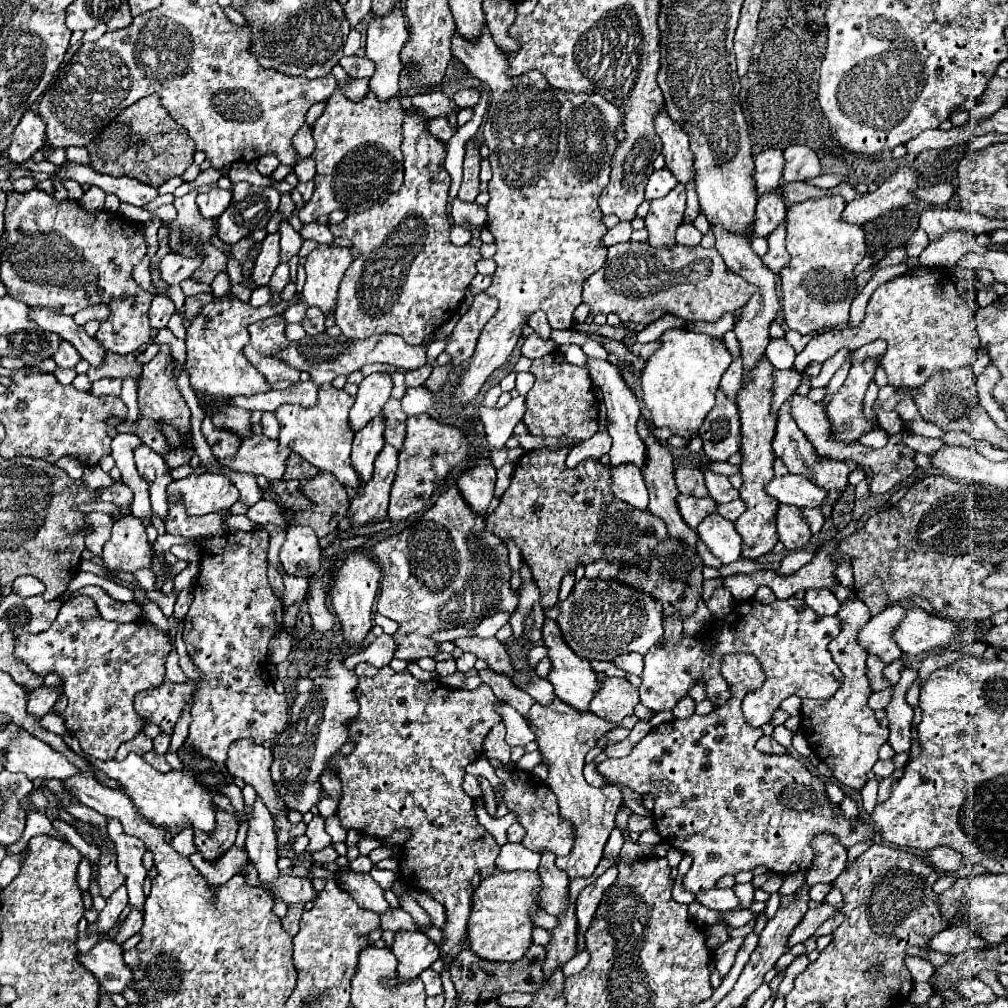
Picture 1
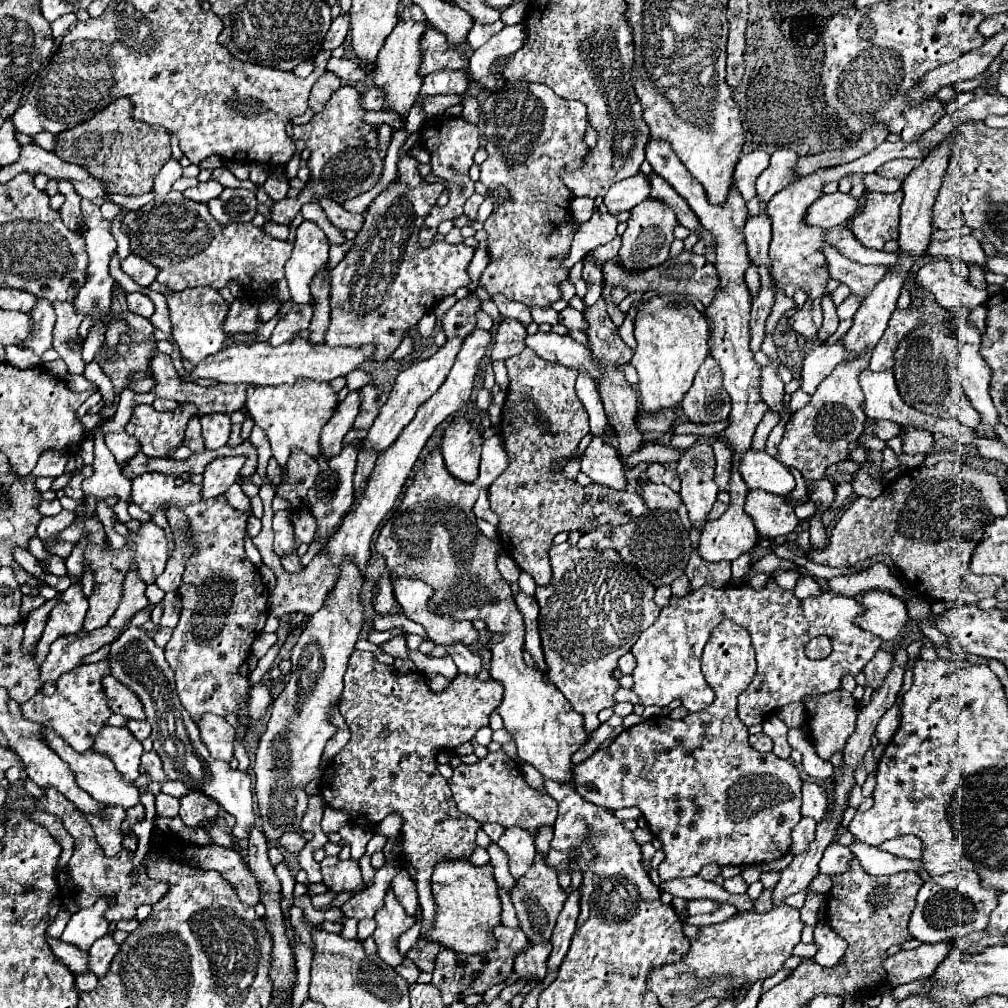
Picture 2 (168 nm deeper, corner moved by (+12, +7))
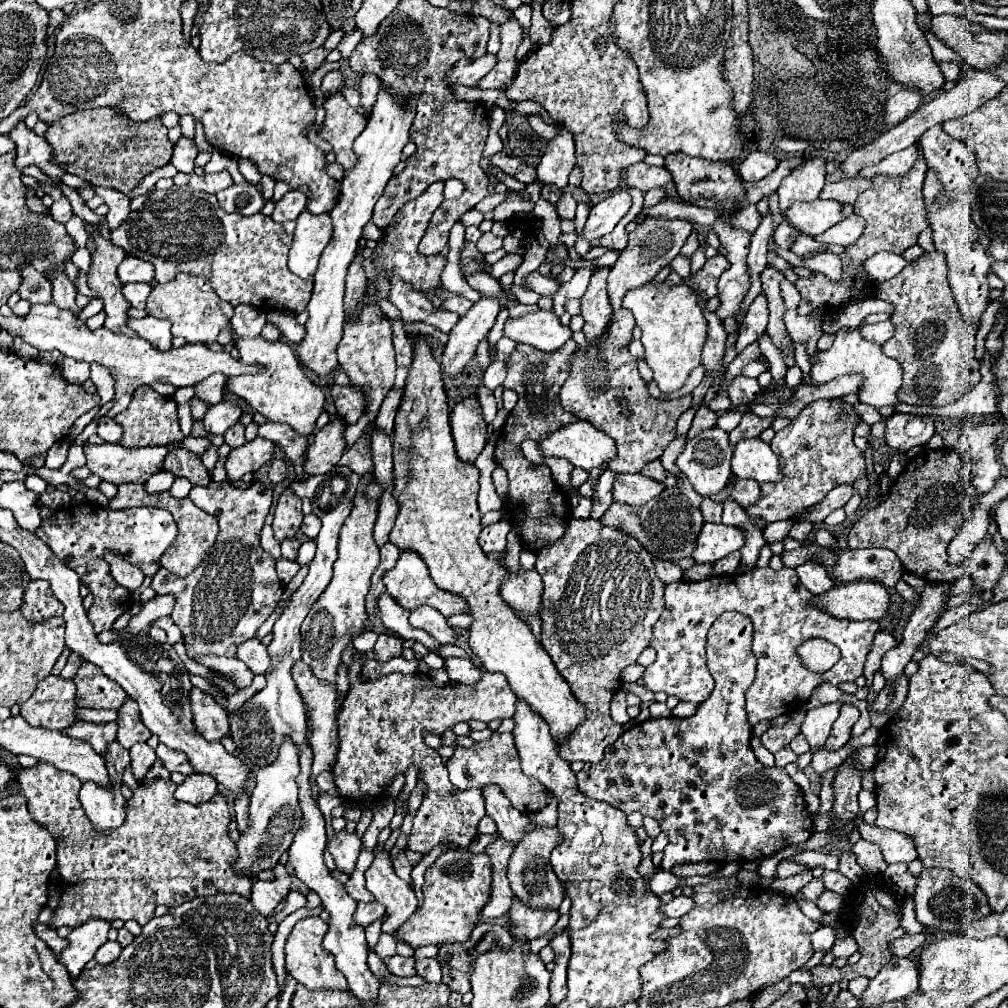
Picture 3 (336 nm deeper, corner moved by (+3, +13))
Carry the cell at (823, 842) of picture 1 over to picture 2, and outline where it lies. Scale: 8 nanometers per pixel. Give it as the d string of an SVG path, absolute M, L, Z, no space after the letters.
M802 818L796 828L792 830L792 846L790 846L790 854L798 856L804 854L808 850L808 846L814 842L816 838L816 822L812 818Z

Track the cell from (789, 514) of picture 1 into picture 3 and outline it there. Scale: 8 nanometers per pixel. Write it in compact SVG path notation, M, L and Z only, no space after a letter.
M733 478L727 488L723 488L723 492L715 494L715 496L709 496L711 500L715 502L725 502L727 498L735 500L737 504L741 506L749 506L753 504L757 498L759 498L759 484L755 480L739 480L739 478Z

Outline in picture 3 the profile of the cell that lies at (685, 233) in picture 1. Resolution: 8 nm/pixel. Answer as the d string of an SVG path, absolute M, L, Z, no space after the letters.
M677 256L673 262L671 262L671 268L683 278L683 280L687 280L689 278L689 260L685 258L685 256Z

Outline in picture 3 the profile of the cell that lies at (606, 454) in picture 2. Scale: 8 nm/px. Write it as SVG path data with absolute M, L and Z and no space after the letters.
M577 420L541 438L539 452L543 456L565 458L577 468L591 470L615 458L615 442L589 422Z

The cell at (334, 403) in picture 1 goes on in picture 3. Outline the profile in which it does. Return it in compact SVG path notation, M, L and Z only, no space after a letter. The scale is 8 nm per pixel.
M233 334L233 344L239 350L239 360L241 362L251 362L257 366L263 366L263 372L251 374L251 376L237 376L237 378L227 378L227 390L237 394L239 398L247 400L259 414L263 414L271 422L285 422L289 424L295 432L309 436L315 428L315 422L319 414L323 412L325 404L325 394L321 386L313 384L307 376L303 366L299 364L297 356L291 346L283 340L263 340L261 336L255 338L243 338Z

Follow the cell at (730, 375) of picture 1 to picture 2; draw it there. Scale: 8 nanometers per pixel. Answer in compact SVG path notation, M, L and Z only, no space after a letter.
M682 250L682 254L678 254L678 256L670 256L670 258L668 258L666 262L662 262L660 266L652 266L652 268L648 268L648 270L636 270L636 272L626 270L618 260L608 260L608 262L604 262L604 264L598 264L592 254L588 254L588 256L584 258L584 264L596 264L596 266L600 266L600 270L602 270L602 274L604 274L602 298L606 300L606 304L608 304L608 314L610 314L610 318L612 318L612 322L614 322L616 326L620 326L620 324L624 322L626 314L624 314L618 306L614 306L614 302L612 302L612 298L610 298L614 286L622 286L622 288L628 290L628 292L642 292L642 294L648 292L648 290L654 290L654 292L658 292L658 294L690 294L690 296L696 296L696 298L704 304L704 308L710 306L710 302L714 300L714 294L718 292L718 276L716 276L718 272L714 270L714 264L708 262L706 256L694 254L694 252L688 252L688 250Z

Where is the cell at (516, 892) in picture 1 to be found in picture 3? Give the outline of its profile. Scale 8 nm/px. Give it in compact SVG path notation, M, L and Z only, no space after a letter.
M445 850L425 872L423 884L423 904L415 910L415 914L399 928L393 936L409 944L413 950L435 944L441 946L445 942L465 942L475 928L475 920L483 904L489 900L491 890L491 864L487 854L471 854L459 850Z

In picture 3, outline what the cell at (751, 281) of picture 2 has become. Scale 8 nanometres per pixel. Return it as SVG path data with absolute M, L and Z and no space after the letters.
M763 292L755 298L755 302L751 304L747 316L745 316L745 322L743 322L743 328L741 328L741 334L739 334L739 340L735 344L735 352L741 354L741 350L745 346L749 346L751 342L755 342L761 332L765 332L767 328L767 318L769 318L769 310L767 310L767 302L765 302L765 296Z

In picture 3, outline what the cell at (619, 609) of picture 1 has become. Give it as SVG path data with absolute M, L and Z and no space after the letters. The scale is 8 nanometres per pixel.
M569 520L567 532L559 542L539 548L535 570L543 578L543 600L539 610L543 622L541 644L553 658L559 674L567 680L573 696L587 712L579 728L559 744L559 756L567 762L601 762L605 748L623 734L623 726L615 724L609 716L609 702L621 686L619 674L625 666L637 662L641 650L649 646L653 624L665 606L665 584L657 578L649 552L639 546L633 536L607 528L605 524L599 524L599 520Z

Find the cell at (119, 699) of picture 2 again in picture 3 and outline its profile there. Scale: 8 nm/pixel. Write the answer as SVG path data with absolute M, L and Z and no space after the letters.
M81 662L75 674L79 708L111 708L117 710L127 700L127 694L119 684L107 678L95 664Z

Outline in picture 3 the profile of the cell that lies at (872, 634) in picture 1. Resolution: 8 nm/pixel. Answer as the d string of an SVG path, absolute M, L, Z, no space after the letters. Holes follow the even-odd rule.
M755 568L745 574L713 576L701 582L679 580L665 586L665 610L653 626L651 640L651 646L657 650L657 660L645 670L645 686L651 692L663 690L685 702L705 702L715 686L713 676L705 670L705 638L715 618L727 610L743 612L753 622L751 648L757 658L757 672L755 682L745 692L747 720L751 726L761 720L799 710L821 682L829 682L833 686L841 682L855 682L863 674L867 650L879 630L879 622L833 618L813 608L811 598L813 594L799 584L799 578L791 568ZM809 638L825 638L833 642L841 650L841 660L823 674L807 670L795 648Z

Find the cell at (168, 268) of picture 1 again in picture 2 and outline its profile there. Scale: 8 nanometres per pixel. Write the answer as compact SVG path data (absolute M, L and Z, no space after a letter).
M130 254L122 262L122 270L128 276L132 276L132 280L138 282L140 286L150 286L158 276L158 270L154 270L154 266L150 266L150 262L146 262L144 258L138 258L136 254Z

